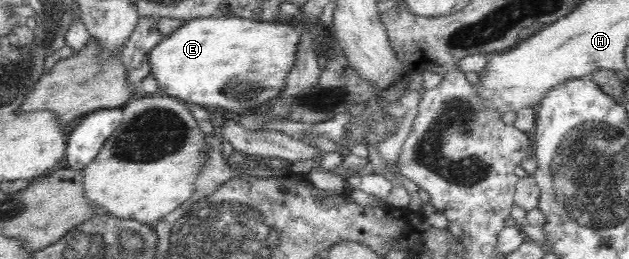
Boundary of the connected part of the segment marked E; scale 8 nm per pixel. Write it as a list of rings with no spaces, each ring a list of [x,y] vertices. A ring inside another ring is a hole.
[[[196,18],[187,20],[150,51],[150,73],[157,81],[159,94],[178,98],[189,105],[200,105],[219,113],[245,114],[272,105],[282,95],[287,77],[296,61],[297,45],[303,26],[299,20],[289,23],[266,23],[256,19]]]

